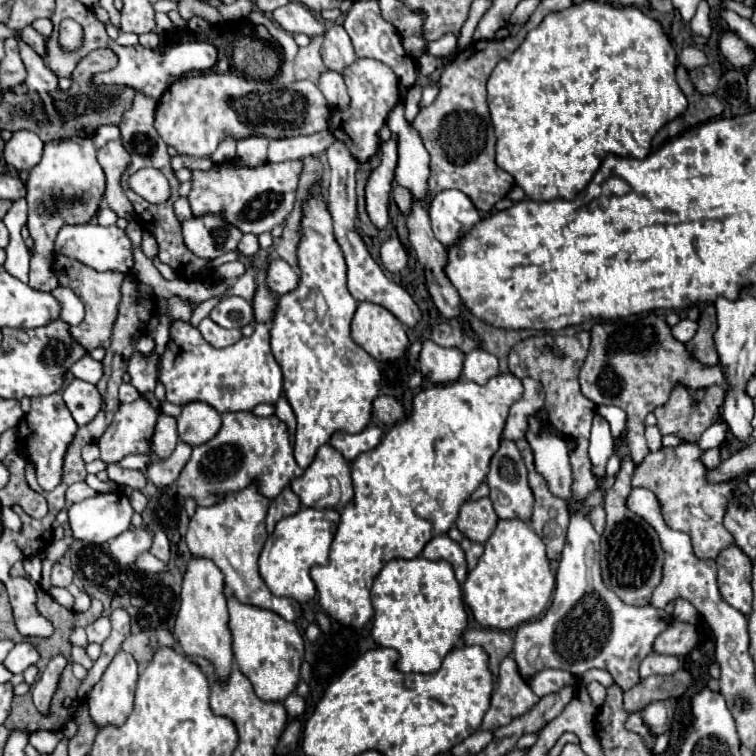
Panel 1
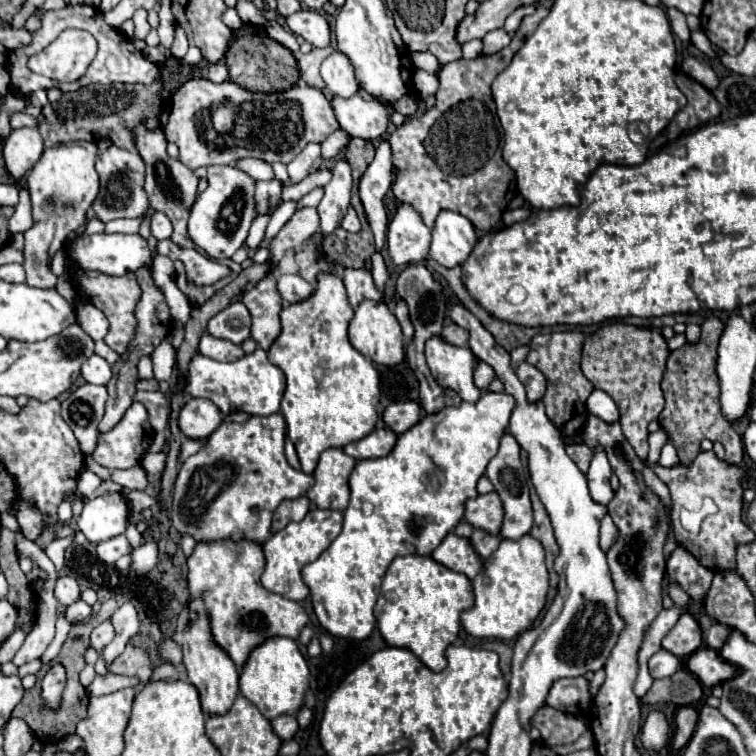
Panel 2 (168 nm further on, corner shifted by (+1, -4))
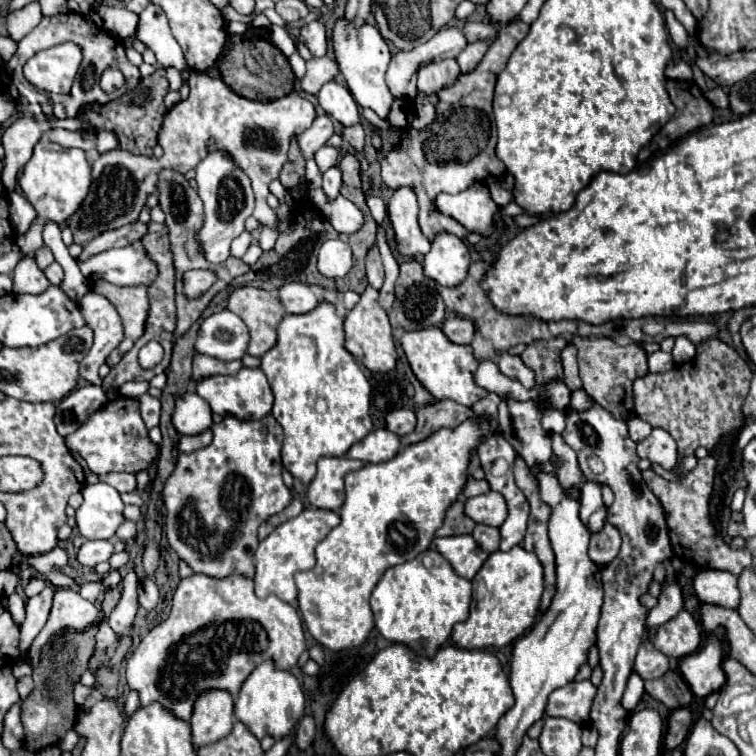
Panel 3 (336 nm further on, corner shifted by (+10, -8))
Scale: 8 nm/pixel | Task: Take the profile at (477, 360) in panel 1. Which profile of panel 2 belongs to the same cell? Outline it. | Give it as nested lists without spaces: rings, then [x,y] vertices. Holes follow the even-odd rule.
[[[478,361],[476,371],[474,371],[474,383],[476,383],[476,387],[478,387],[478,389],[488,389],[488,385],[490,385],[490,381],[492,381],[494,377],[496,377],[496,375],[494,375],[494,369],[492,369],[488,363]]]

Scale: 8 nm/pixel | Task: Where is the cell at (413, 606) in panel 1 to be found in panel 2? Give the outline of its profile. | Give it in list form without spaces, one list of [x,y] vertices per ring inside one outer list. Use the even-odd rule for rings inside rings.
[[[430,555],[396,557],[382,581],[382,589],[374,607],[378,629],[388,645],[406,647],[432,671],[446,667],[444,651],[460,633],[460,613],[474,605],[472,581],[456,573]]]

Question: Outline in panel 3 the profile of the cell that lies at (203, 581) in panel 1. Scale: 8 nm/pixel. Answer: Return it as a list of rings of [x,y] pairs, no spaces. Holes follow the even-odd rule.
[[[221,689],[201,691],[189,725],[195,747],[203,747],[225,737],[233,727],[233,695]]]

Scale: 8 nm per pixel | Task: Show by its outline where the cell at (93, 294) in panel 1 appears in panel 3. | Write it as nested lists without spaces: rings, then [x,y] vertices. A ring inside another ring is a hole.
[[[101,279],[97,283],[93,283],[91,291],[97,291],[97,295],[105,295],[105,299],[109,299],[113,303],[113,307],[117,309],[117,313],[123,321],[125,339],[119,343],[117,349],[111,351],[111,355],[107,359],[107,365],[113,367],[133,347],[133,343],[143,335],[147,309],[149,309],[147,291],[145,291],[145,285],[141,285],[141,287],[117,287],[117,285],[111,285],[111,283],[101,281]]]

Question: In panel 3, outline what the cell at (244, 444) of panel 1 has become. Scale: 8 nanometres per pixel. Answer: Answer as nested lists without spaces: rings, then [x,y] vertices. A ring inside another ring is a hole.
[[[265,415],[259,421],[225,417],[211,431],[211,445],[187,455],[181,453],[173,475],[165,481],[167,541],[195,573],[211,577],[243,573],[253,577],[259,525],[283,511],[293,499],[293,491],[281,479],[283,429],[271,415]]]

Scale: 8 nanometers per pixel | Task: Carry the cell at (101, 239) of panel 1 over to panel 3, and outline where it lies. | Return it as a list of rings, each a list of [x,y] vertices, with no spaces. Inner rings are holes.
[[[139,241],[121,249],[107,249],[87,261],[79,261],[79,269],[87,281],[105,279],[113,285],[149,285],[157,275],[155,263],[147,257]]]

